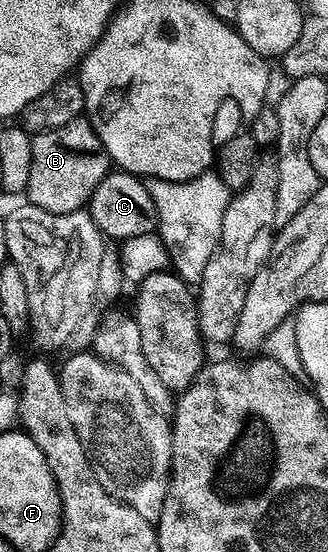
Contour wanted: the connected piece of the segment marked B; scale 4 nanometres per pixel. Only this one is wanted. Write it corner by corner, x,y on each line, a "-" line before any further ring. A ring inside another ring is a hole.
86,116
65,123
65,127
34,134
31,147
33,159
25,197
30,204
50,213
80,212
90,202
97,183
107,177
113,165

